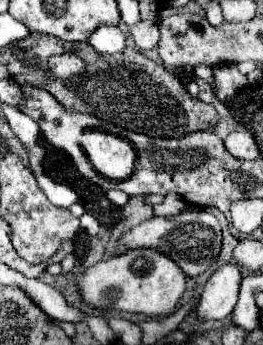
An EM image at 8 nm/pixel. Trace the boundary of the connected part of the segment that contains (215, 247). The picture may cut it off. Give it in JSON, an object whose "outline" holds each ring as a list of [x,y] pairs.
{"outline":[[[192,208],[192,212],[182,212],[178,216],[168,218],[152,216],[150,220],[140,222],[124,236],[120,236],[116,244],[116,254],[124,254],[134,248],[152,248],[174,260],[188,278],[194,278],[204,274],[218,260],[220,246],[222,246],[222,230],[218,220],[212,214],[204,212],[202,208]]]}

